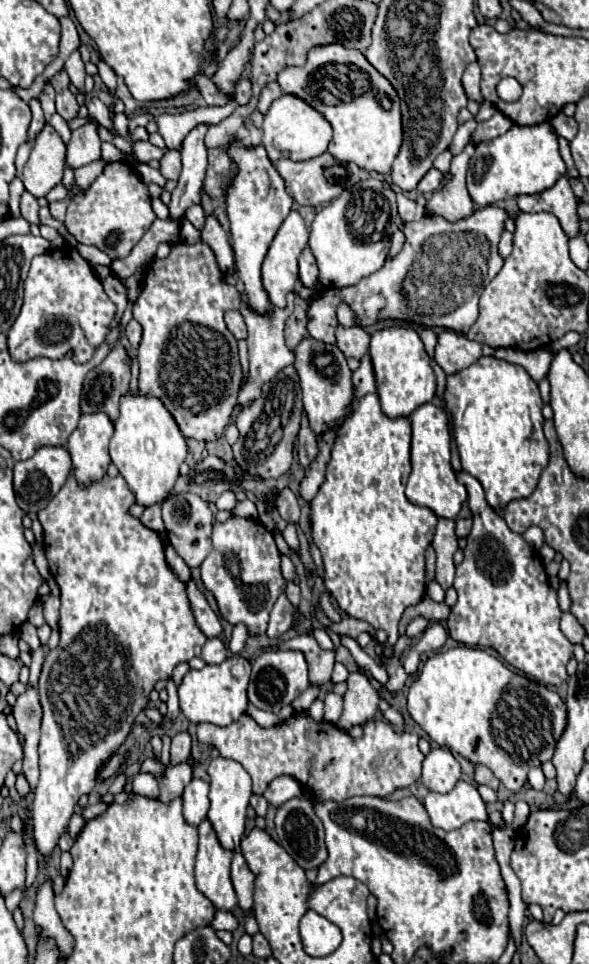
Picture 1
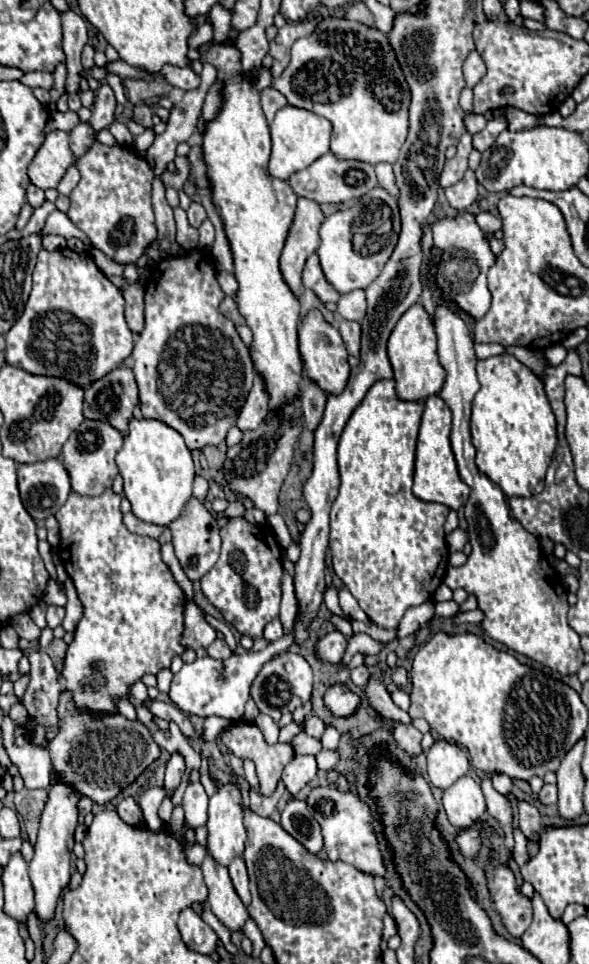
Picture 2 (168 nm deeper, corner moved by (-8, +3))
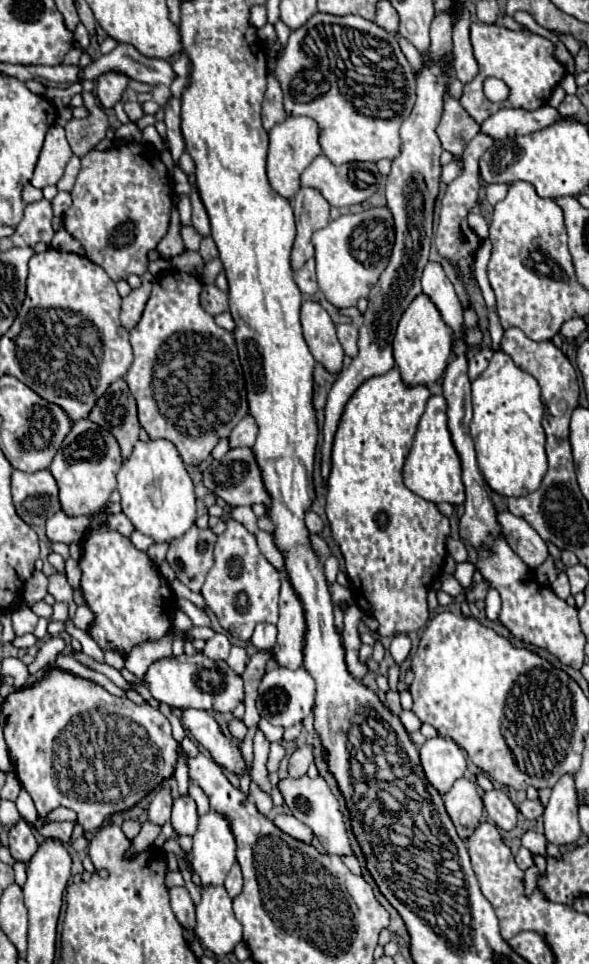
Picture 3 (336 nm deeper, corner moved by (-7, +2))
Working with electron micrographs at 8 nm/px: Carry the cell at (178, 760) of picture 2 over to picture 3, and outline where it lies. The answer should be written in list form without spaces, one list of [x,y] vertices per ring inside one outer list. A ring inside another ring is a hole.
[[[161,788],[157,790],[155,798],[151,800],[151,806],[149,806],[149,820],[157,826],[163,826],[165,822],[169,822],[169,816],[171,816],[171,794],[167,788]]]

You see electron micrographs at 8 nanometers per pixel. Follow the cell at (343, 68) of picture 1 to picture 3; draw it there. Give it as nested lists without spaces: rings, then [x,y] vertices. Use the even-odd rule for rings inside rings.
[[[315,14],[307,24],[291,32],[285,50],[277,60],[275,76],[279,78],[285,94],[287,116],[309,116],[317,122],[319,146],[335,166],[355,160],[393,160],[399,156],[399,126],[415,104],[415,74],[405,54],[401,52],[395,34],[359,16]]]

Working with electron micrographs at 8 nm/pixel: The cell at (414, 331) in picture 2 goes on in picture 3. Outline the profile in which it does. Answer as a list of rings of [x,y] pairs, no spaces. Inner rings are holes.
[[[419,294],[403,312],[395,338],[393,338],[393,356],[395,364],[401,370],[401,378],[405,384],[433,384],[447,368],[447,358],[451,354],[451,330],[443,322],[437,306],[427,298],[427,294]]]

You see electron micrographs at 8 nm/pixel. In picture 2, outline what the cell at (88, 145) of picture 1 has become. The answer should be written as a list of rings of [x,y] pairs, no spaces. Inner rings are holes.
[[[102,85],[96,91],[96,101],[94,101],[94,109],[92,109],[92,117],[88,121],[88,125],[92,125],[94,133],[100,133],[102,129],[108,129],[114,121],[114,109],[116,109],[116,99],[114,93],[110,89],[110,85]]]

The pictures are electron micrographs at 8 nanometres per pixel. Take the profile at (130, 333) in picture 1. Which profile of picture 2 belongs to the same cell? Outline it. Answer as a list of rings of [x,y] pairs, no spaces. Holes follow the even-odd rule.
[[[130,283],[124,291],[126,299],[126,321],[134,335],[144,329],[144,289],[138,283]]]

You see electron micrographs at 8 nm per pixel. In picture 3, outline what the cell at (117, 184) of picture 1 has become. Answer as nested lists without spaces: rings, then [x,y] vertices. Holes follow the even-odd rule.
[[[129,142],[105,152],[91,150],[81,158],[83,166],[71,190],[73,204],[63,214],[65,230],[83,244],[85,258],[99,264],[113,282],[129,274],[143,276],[149,252],[157,248],[169,228],[171,180],[157,150]]]

